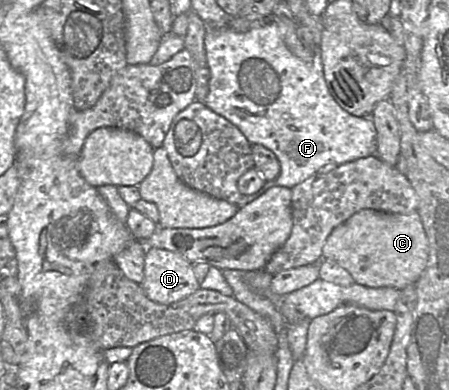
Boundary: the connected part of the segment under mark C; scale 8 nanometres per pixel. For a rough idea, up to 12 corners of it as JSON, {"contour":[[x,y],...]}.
{"contour":[[363,209],[322,259],[370,288],[403,290],[426,268],[417,211]]}

